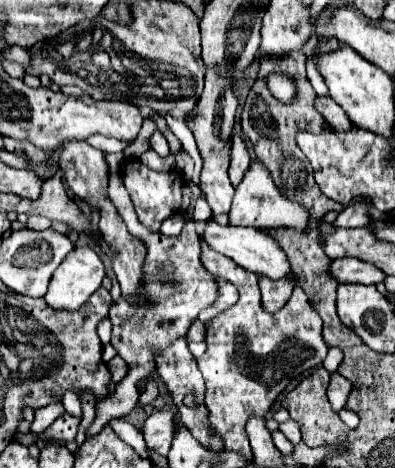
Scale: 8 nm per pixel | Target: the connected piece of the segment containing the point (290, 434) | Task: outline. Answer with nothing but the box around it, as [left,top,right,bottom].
[280,420,300,446]

